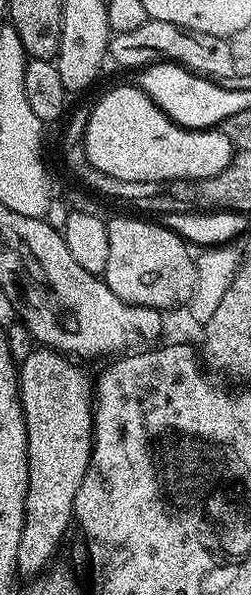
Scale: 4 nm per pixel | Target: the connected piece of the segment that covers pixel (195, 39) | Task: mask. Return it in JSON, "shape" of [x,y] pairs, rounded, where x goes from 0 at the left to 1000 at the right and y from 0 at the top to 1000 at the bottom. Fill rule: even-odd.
{"shape":[[[602,30],[566,37],[566,44],[550,44],[542,50],[458,55],[430,71],[430,92],[442,106],[482,108],[494,114],[558,118],[578,109],[657,103],[861,138],[900,136],[892,133],[920,129],[932,118],[920,77],[896,62],[805,57],[805,50],[757,50],[693,44],[693,37],[645,37]]]}

